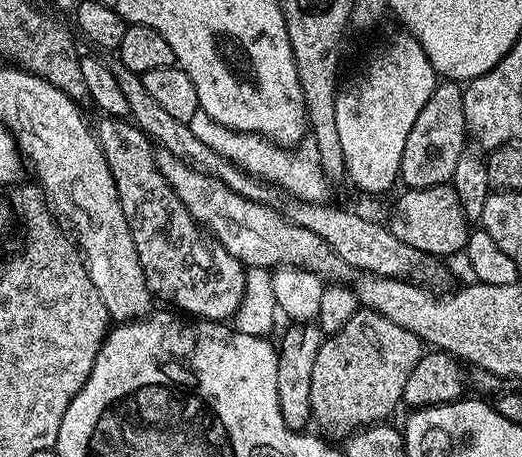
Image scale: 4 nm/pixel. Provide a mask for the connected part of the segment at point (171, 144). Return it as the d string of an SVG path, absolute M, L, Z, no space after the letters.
M117 60L109 63L111 72L116 76L116 84L120 84L124 97L128 99L129 117L134 125L139 126L146 137L155 147L161 148L165 153L184 160L193 170L204 172L216 180L220 180L232 192L252 200L256 204L271 206L286 217L287 222L296 224L300 228L308 228L308 232L316 232L320 240L324 240L348 265L358 272L367 274L379 274L382 278L401 278L409 280L423 288L438 288L446 278L446 272L433 254L425 254L408 244L404 240L396 240L392 236L389 225L373 222L362 214L353 214L350 210L341 210L338 206L323 204L321 202L305 202L297 196L291 196L279 186L273 186L271 182L264 182L261 178L254 178L241 170L236 164L232 164L224 156L212 152L204 140L192 133L190 123L175 120L160 104L156 104L155 98L144 89L144 80L141 74L124 68L124 64Z

